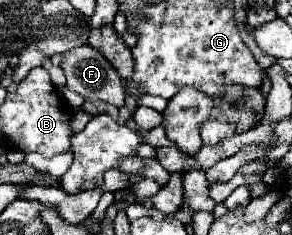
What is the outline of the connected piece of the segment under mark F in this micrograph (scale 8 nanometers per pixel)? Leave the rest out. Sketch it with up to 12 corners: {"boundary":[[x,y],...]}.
{"boundary":[[96,49],[64,53],[68,89],[124,107],[118,71]]}

